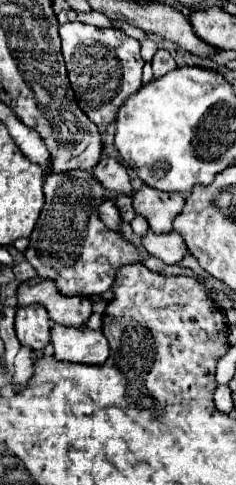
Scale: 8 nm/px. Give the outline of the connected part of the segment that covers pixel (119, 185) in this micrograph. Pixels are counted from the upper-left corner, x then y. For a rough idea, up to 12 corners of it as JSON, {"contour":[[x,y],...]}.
{"contour":[[102,157],[92,169],[112,195],[134,195],[126,167]]}

